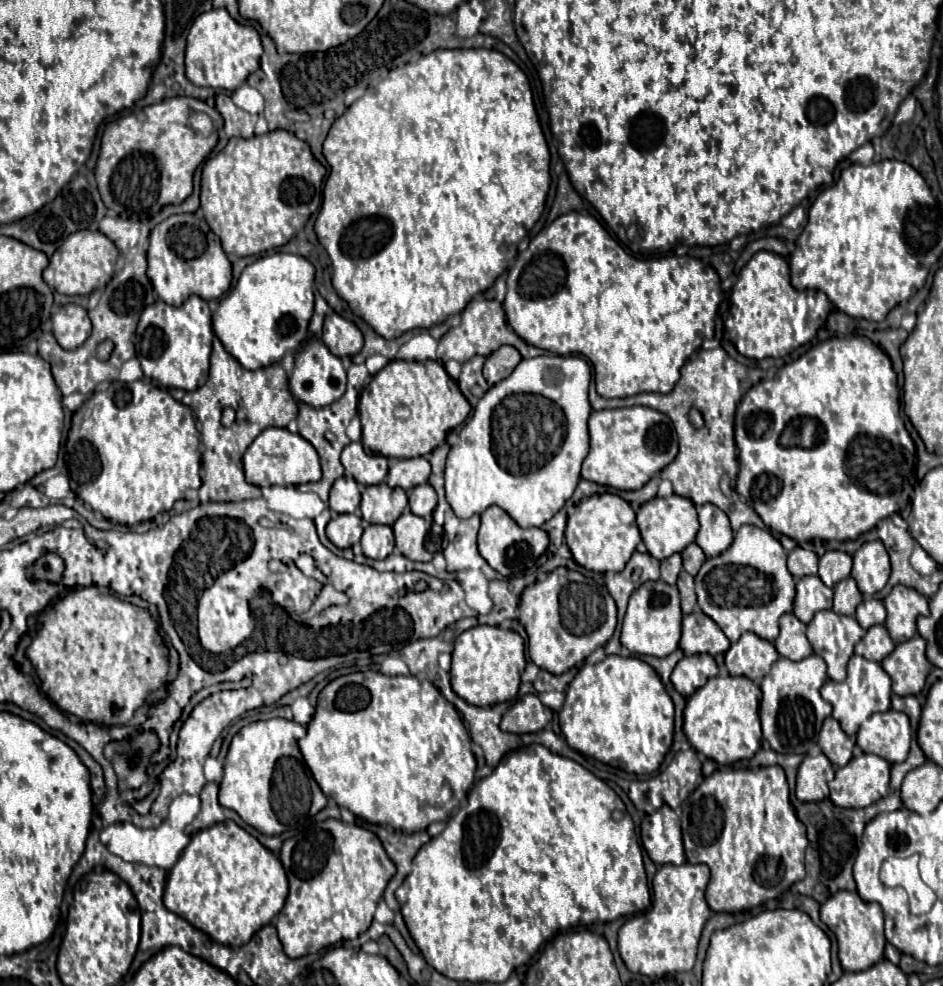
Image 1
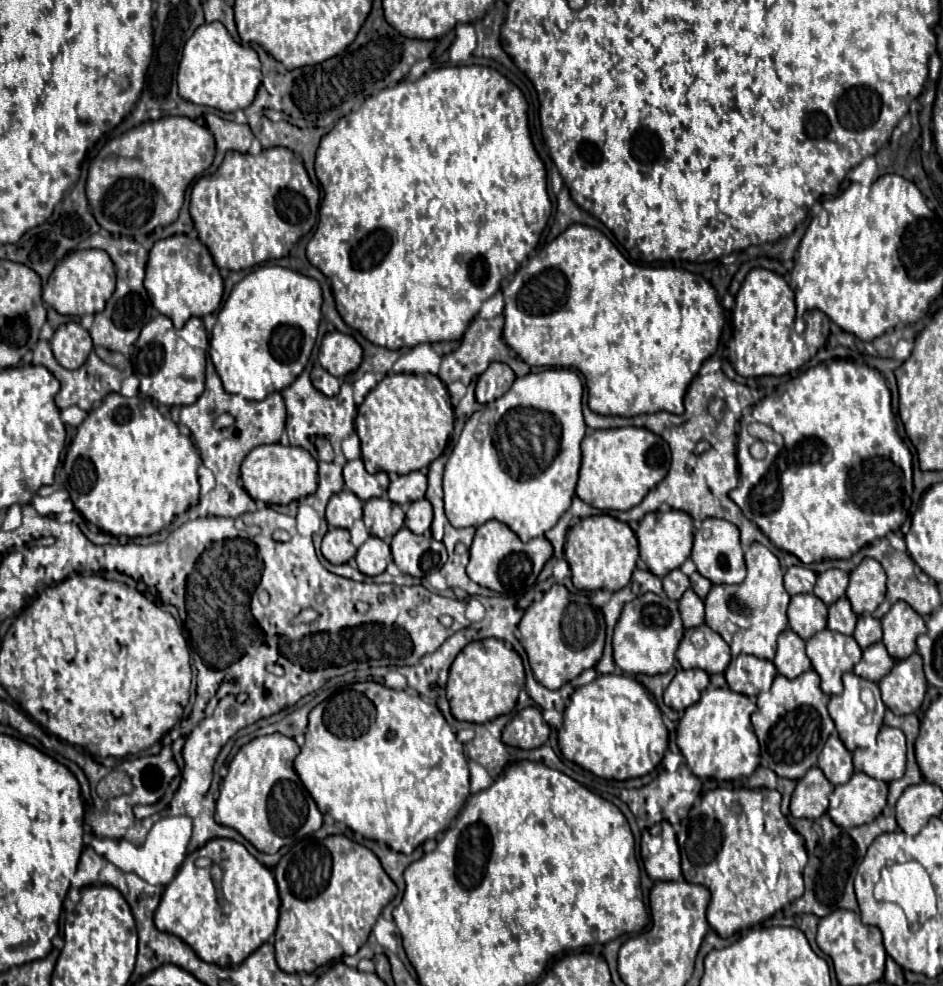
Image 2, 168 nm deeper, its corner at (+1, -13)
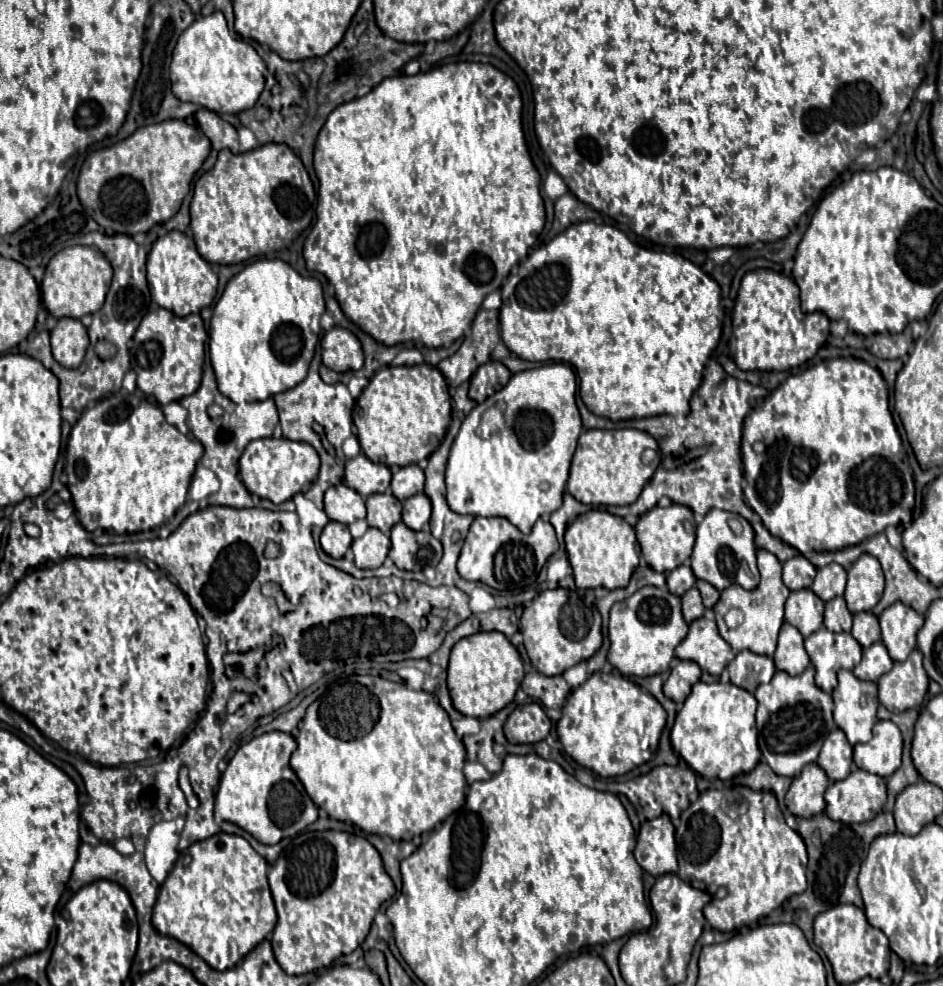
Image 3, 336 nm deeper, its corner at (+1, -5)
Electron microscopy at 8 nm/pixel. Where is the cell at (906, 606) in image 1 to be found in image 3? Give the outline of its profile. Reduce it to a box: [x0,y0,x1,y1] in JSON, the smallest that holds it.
[880,603,924,661]

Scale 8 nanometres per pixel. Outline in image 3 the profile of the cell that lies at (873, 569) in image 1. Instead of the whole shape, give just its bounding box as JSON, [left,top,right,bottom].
[846,553,884,613]

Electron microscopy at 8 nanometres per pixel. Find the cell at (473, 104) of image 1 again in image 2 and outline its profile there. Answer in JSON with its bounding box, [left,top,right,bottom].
[306,67,552,351]

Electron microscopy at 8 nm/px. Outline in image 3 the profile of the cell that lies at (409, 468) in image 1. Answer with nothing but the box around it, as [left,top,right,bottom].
[390,465,424,501]

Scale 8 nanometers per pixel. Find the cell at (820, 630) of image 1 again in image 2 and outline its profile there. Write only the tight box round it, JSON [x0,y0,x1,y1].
[806,629,862,695]

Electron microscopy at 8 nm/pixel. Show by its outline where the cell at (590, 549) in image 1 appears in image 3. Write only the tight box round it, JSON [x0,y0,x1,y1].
[564,509,640,589]

